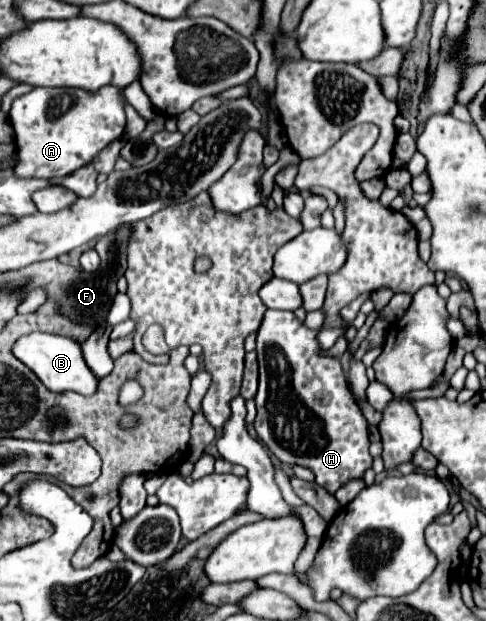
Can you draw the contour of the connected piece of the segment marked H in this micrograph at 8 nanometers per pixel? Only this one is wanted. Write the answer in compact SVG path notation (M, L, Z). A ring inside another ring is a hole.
M268 310L264 314L262 326L256 334L256 352L260 364L260 386L256 394L256 432L260 440L270 448L270 452L282 464L300 464L316 474L316 482L330 492L336 492L344 482L352 478L362 478L364 470L372 466L372 456L368 452L368 424L354 404L350 386L342 374L340 360L318 356L318 342L314 330L306 328L294 312Z

